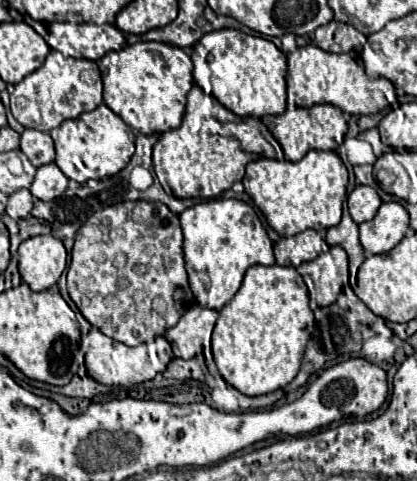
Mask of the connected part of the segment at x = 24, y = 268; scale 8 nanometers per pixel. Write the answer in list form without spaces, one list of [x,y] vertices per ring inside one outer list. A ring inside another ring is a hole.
[[[39,235],[19,245],[18,270],[21,279],[33,291],[45,291],[57,285],[65,269],[67,251],[53,235]]]

